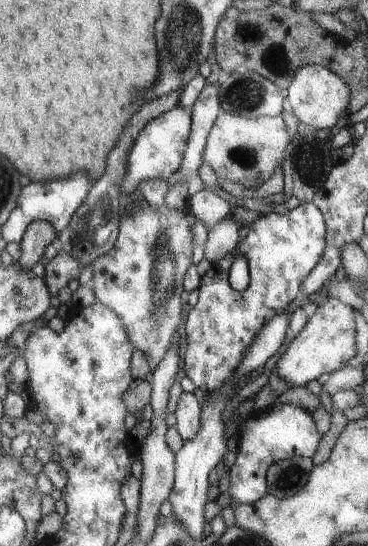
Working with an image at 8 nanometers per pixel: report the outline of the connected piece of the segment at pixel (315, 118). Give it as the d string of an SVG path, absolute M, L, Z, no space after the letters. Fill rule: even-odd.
M309 63L301 67L287 88L287 106L293 109L300 122L308 124L313 130L329 128L336 131L347 115L350 102L351 88L346 80L328 67L318 64Z

